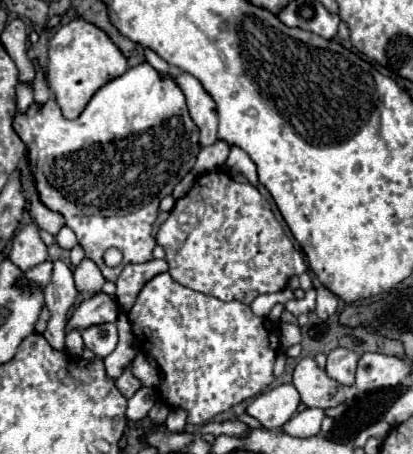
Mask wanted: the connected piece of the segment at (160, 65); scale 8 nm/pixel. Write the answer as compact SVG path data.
M145 49L145 59L147 59L147 63L149 65L153 65L157 71L161 71L161 73L165 73L165 71L169 71L171 67L153 51L153 49Z

